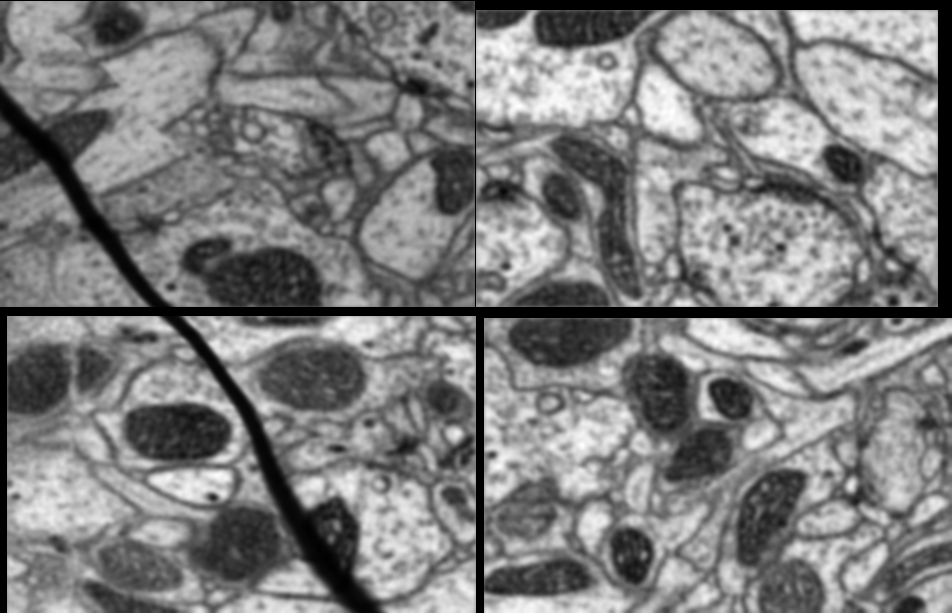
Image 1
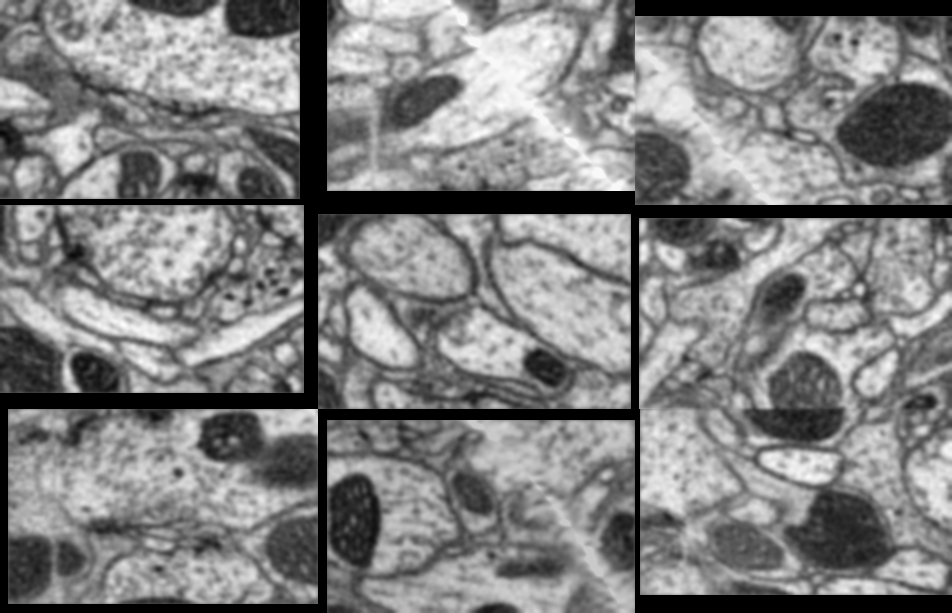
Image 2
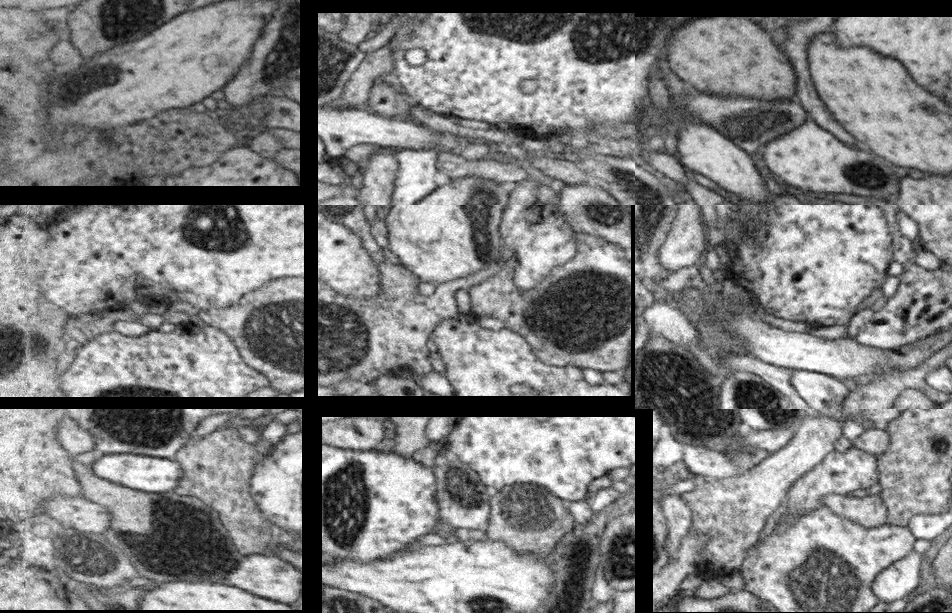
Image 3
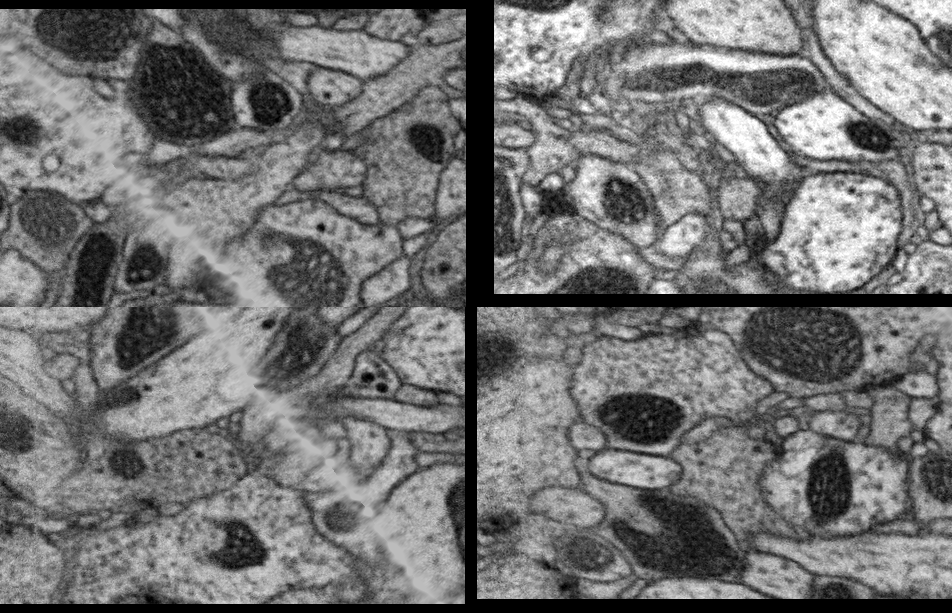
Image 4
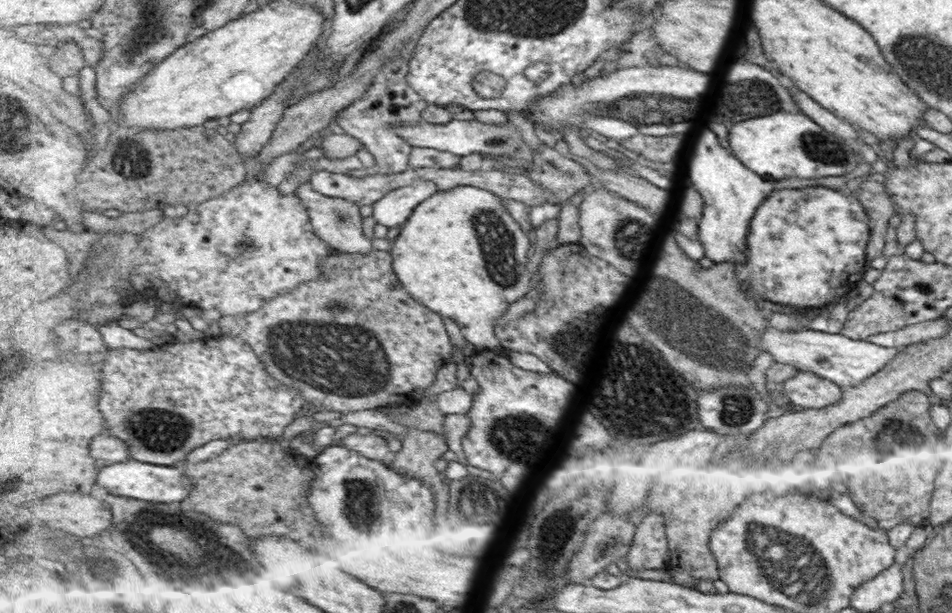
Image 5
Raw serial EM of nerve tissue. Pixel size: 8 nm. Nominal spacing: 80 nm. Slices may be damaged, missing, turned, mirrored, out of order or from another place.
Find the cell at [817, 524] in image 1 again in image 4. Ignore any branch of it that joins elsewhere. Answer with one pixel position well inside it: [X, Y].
[361, 210]

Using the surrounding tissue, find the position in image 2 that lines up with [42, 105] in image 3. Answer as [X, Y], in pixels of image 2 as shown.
[392, 118]

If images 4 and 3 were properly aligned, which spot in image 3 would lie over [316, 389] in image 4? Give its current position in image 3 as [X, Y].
[335, 112]

